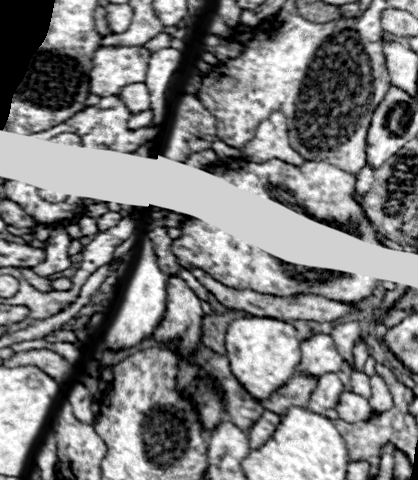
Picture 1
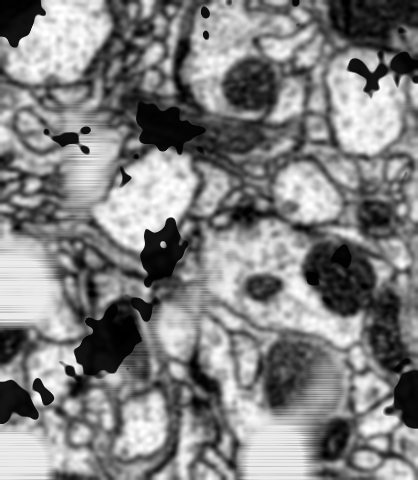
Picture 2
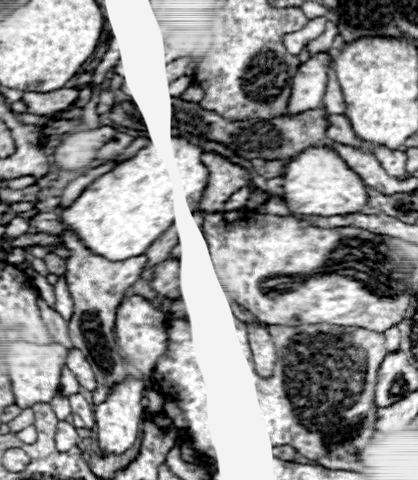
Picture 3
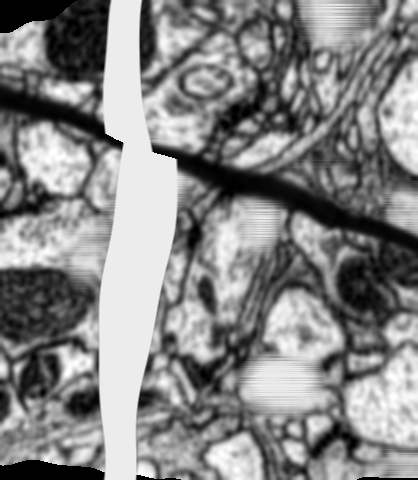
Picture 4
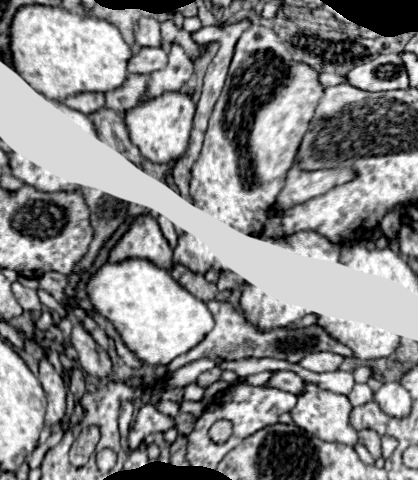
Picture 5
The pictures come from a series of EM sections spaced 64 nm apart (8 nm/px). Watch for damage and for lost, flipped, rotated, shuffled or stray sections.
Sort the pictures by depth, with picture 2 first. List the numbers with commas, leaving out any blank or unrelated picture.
2, 3, 5, 1, 4

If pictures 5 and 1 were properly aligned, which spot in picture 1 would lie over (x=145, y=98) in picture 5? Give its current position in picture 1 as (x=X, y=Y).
(x=284, y=377)

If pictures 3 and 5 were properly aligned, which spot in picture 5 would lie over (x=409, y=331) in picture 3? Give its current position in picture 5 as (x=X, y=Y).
(x=337, y=63)

